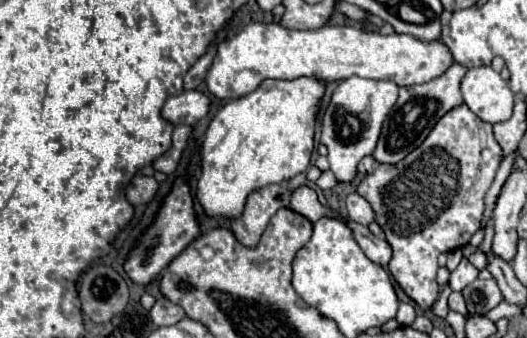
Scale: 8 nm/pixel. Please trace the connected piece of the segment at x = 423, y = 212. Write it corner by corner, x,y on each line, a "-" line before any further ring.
466,104
444,114
428,134
426,142
410,152
404,160
404,168
380,164
372,174
364,176
358,194
366,198
376,214
376,222
386,234
386,242
392,248
392,260
388,264
390,274
400,288
422,308
428,310
438,300
440,288
436,284
436,266
442,252
462,248
470,242
472,234
478,232
484,214
484,194
494,182
496,170
502,160
502,148
494,140
492,126
482,122

